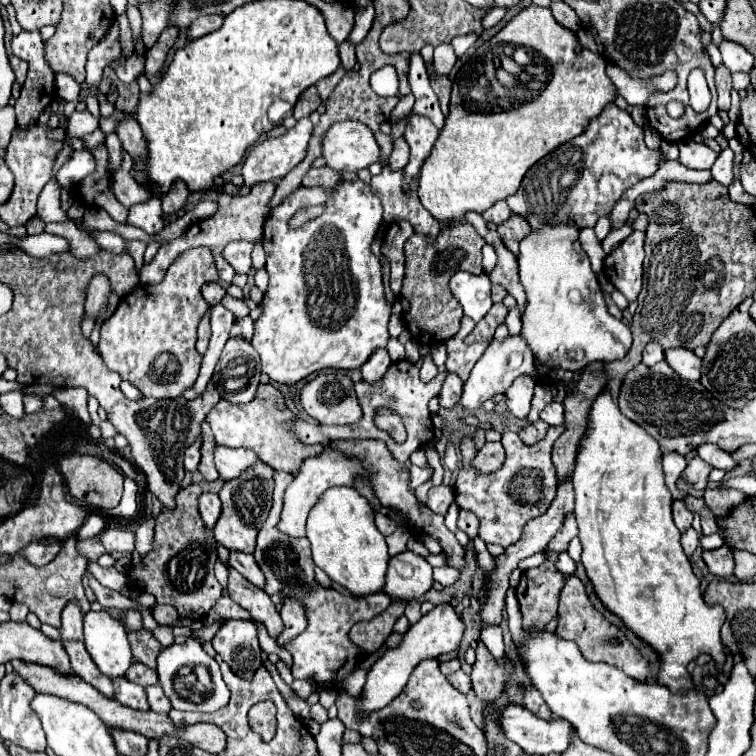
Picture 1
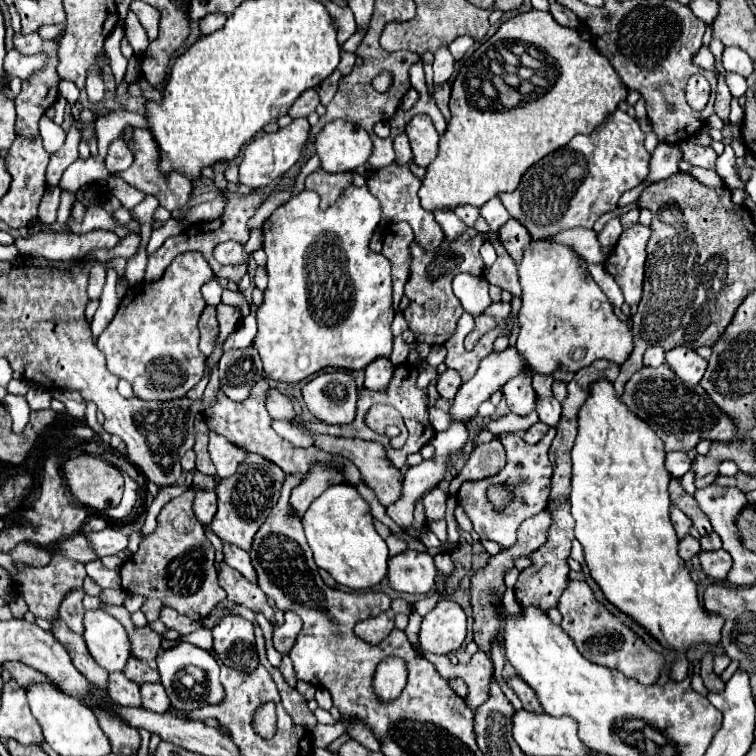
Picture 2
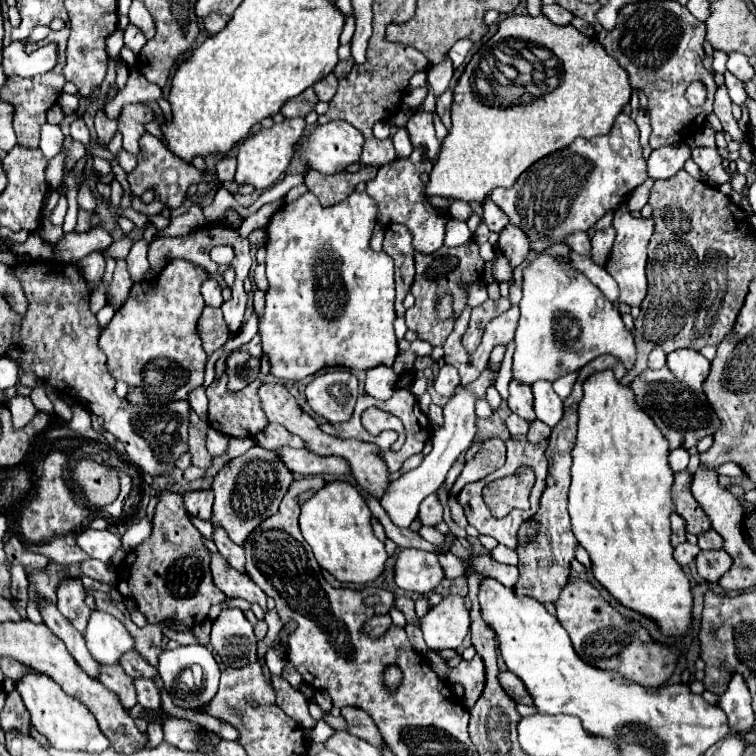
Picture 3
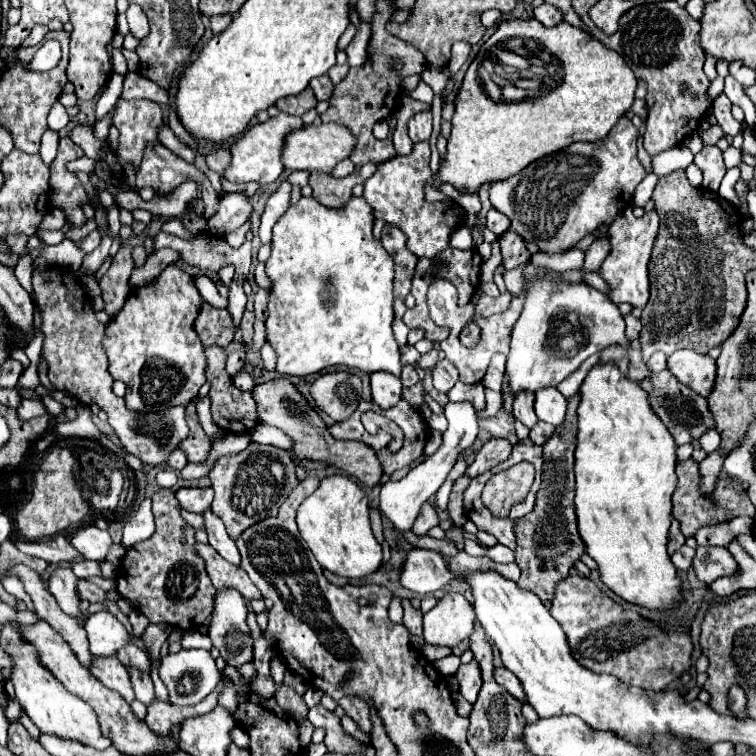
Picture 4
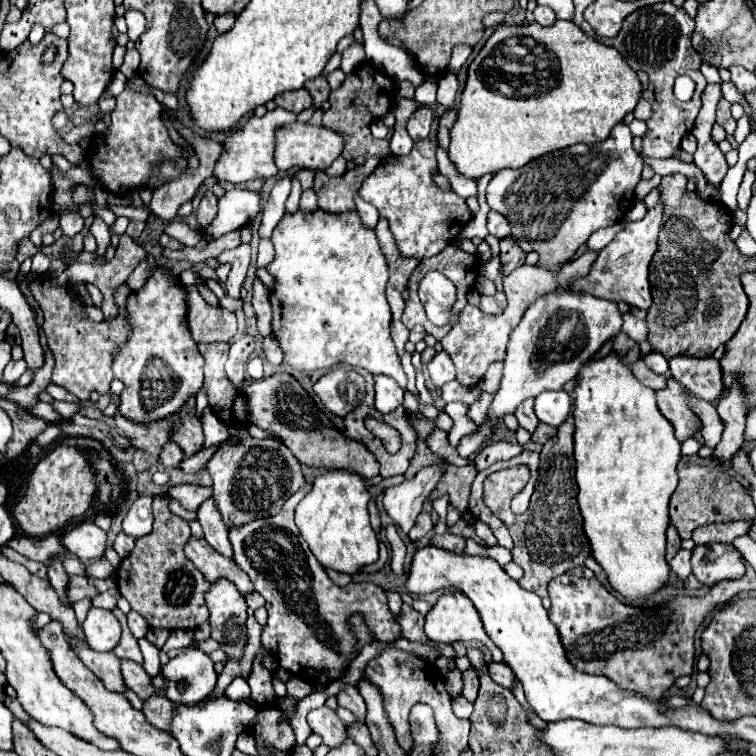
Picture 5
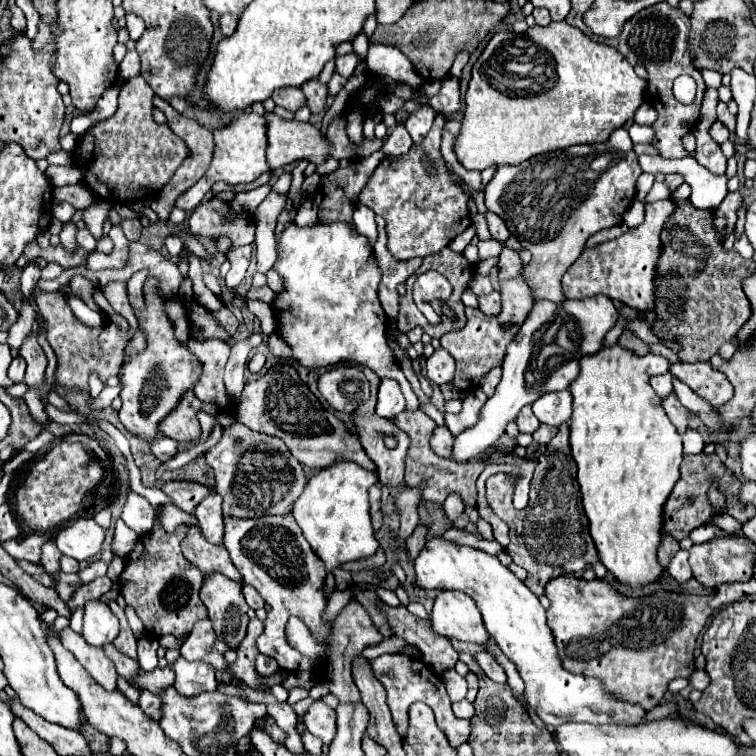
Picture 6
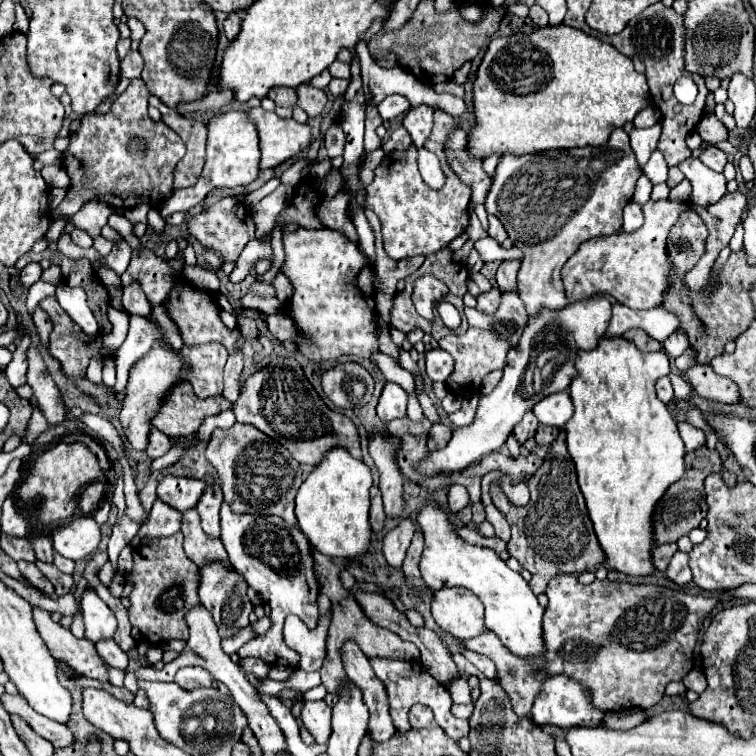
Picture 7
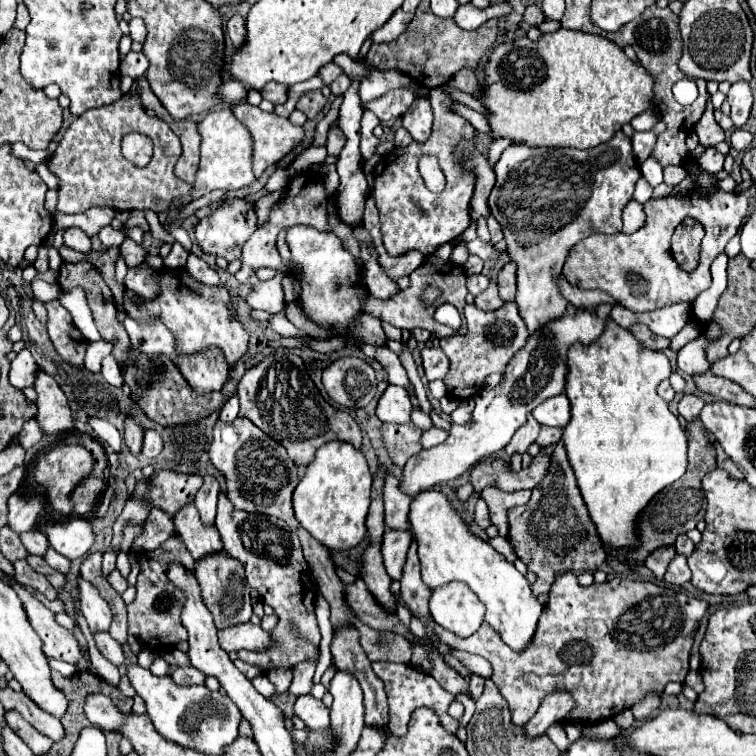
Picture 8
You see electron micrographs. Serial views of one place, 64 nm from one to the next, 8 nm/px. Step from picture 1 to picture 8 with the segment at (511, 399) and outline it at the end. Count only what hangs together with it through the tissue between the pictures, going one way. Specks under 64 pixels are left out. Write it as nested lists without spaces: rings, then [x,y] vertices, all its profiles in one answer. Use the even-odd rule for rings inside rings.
[[[530,414],[530,416],[528,416],[528,420],[526,420],[526,424],[524,424],[520,430],[516,430],[514,438],[512,438],[512,440],[510,440],[510,444],[506,446],[508,456],[512,456],[514,452],[524,454],[524,452],[528,450],[528,446],[536,440],[538,430],[540,430],[540,424],[538,424],[538,422],[536,422],[536,418]]]

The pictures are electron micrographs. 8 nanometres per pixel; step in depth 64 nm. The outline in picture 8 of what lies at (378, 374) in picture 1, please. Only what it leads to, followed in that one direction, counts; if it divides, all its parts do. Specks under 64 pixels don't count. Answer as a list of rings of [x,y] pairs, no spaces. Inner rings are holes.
[[[390,384],[382,398],[378,400],[378,418],[382,422],[394,422],[394,424],[406,424],[410,422],[410,412],[412,412],[412,402],[410,396],[404,388]]]

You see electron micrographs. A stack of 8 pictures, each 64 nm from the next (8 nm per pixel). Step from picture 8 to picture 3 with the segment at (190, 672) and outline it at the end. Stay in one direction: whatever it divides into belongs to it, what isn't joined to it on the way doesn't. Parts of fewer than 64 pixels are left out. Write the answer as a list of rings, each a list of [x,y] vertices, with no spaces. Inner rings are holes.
[[[198,644],[188,646],[176,646],[174,650],[164,650],[158,656],[158,672],[164,682],[166,692],[174,700],[176,706],[198,710],[202,704],[210,702],[212,696],[218,692],[218,680],[220,680],[220,668],[212,656],[212,652]]]

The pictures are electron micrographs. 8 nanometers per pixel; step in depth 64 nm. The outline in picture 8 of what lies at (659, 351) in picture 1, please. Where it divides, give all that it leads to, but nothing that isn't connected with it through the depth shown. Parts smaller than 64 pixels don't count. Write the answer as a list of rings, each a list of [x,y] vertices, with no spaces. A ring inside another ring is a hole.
[[[608,318],[604,338],[590,346],[578,342],[568,352],[566,396],[572,404],[572,418],[564,428],[562,440],[590,518],[596,524],[600,540],[612,550],[634,550],[638,546],[636,520],[640,512],[662,488],[682,478],[688,466],[688,444],[680,422],[668,410],[668,404],[656,394],[656,386],[668,376],[670,360],[662,352],[640,346],[640,342],[636,342],[628,330],[612,322],[612,318]]]

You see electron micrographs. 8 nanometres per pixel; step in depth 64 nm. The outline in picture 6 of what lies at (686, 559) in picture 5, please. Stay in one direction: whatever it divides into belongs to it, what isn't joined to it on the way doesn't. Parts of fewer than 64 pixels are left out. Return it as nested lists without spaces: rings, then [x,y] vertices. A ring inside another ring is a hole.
[[[680,550],[680,552],[672,558],[672,562],[670,562],[670,566],[666,568],[666,572],[668,572],[674,580],[678,580],[680,584],[686,582],[686,580],[690,580],[690,578],[692,578],[692,572],[690,572],[690,564],[688,564],[688,552],[686,552],[686,550]]]

